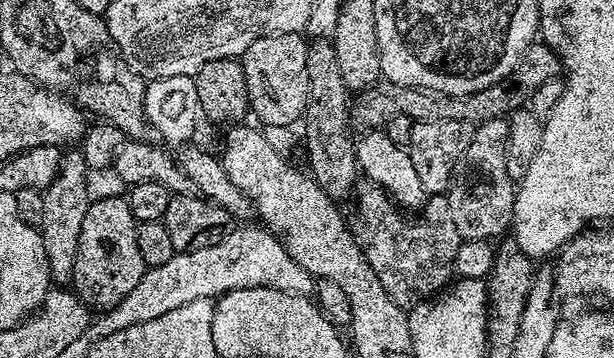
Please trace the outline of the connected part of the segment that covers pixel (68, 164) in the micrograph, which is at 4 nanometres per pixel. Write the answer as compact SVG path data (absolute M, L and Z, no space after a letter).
M80 150L69 151L64 153L55 182L51 182L48 188L44 189L43 222L39 229L43 248L47 250L51 280L57 286L65 286L72 281L75 258L79 250L79 230L83 230L83 217L87 215L91 203L87 198L87 169L83 154Z

